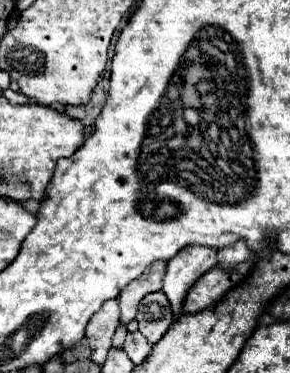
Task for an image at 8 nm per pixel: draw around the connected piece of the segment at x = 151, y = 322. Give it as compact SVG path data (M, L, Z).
M155 291L147 295L137 311L139 331L145 335L149 343L157 343L163 333L173 325L175 315L171 313L171 305L167 297L163 297L163 291Z

